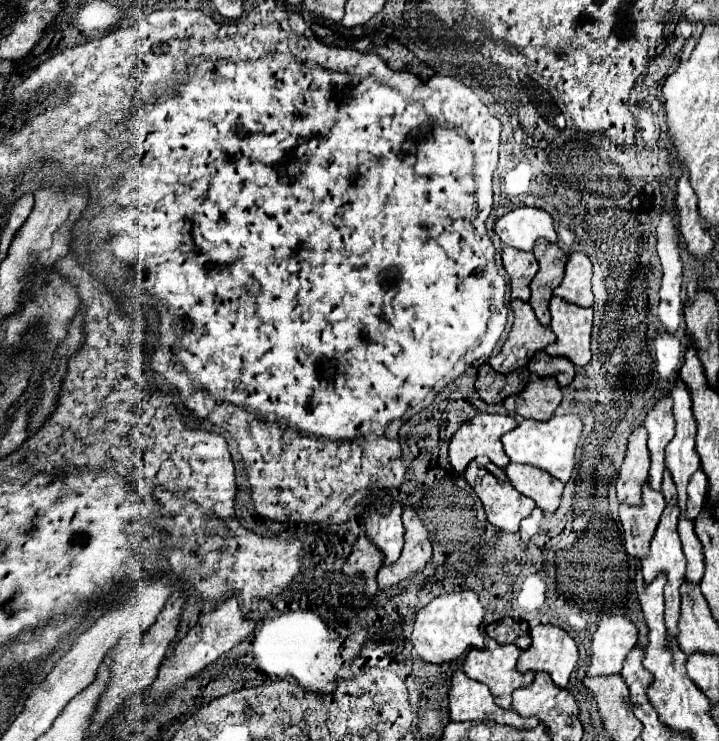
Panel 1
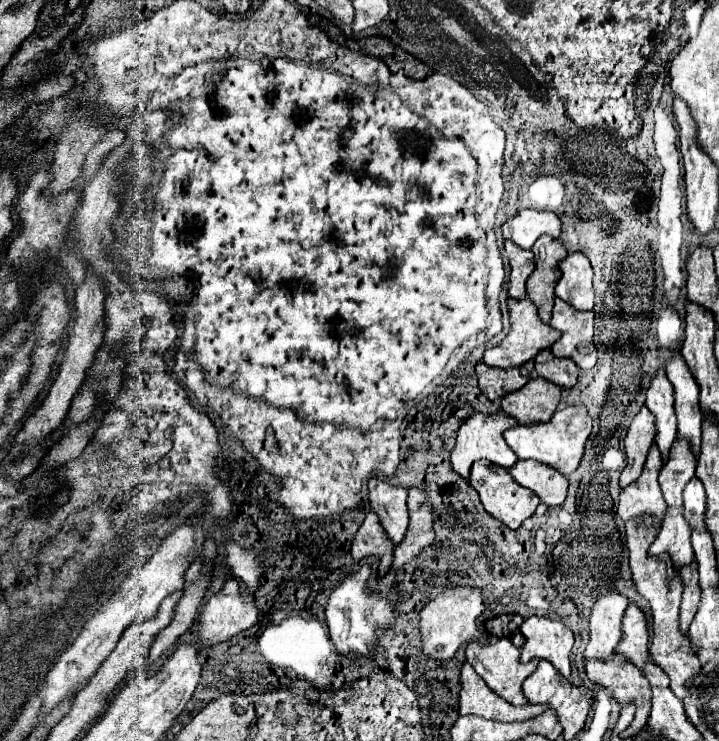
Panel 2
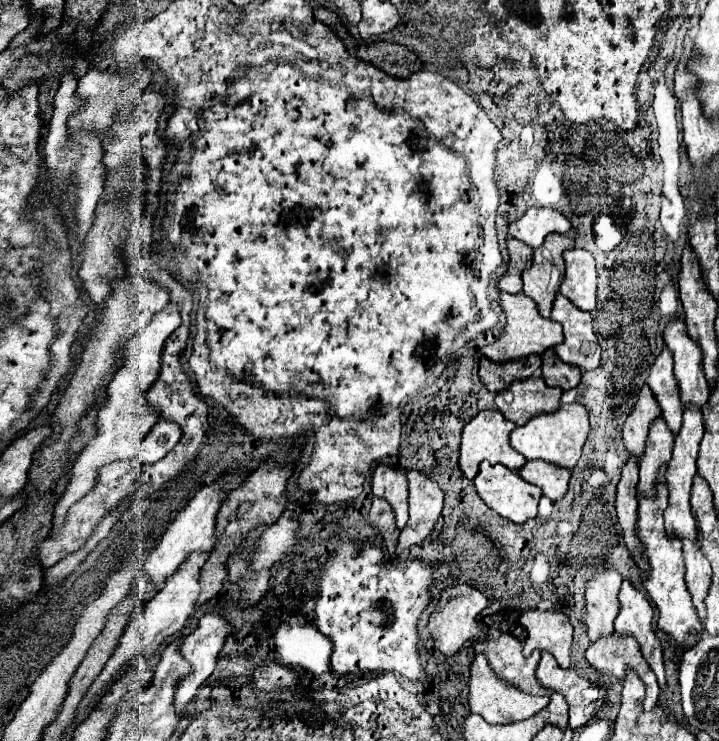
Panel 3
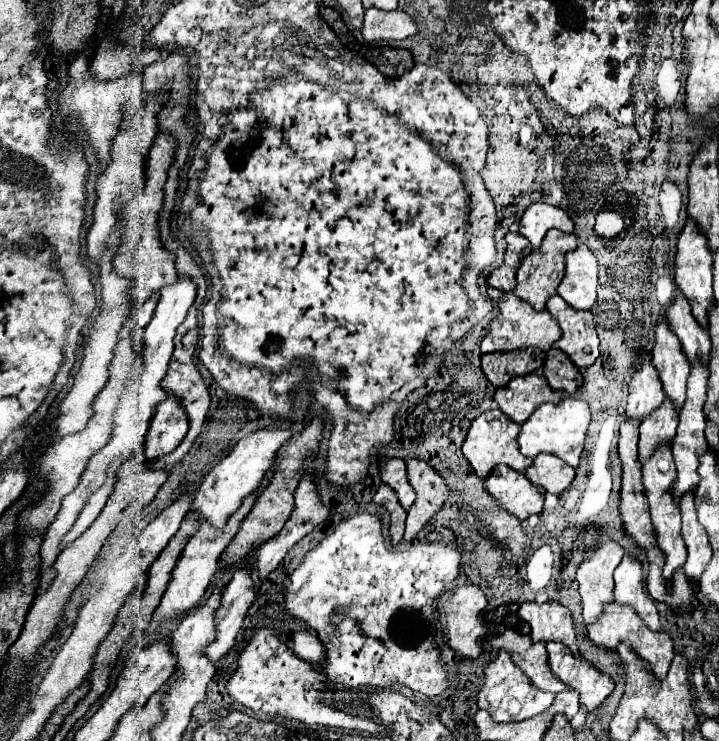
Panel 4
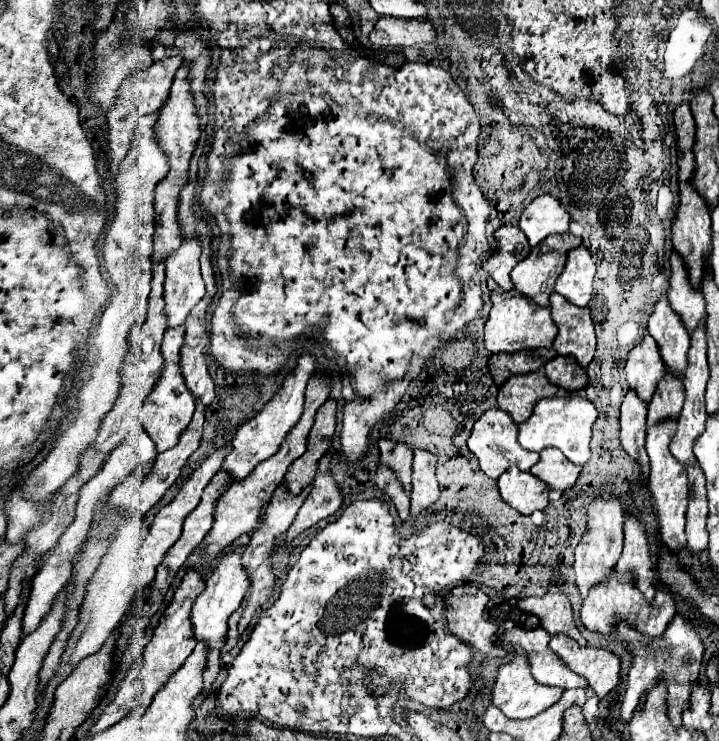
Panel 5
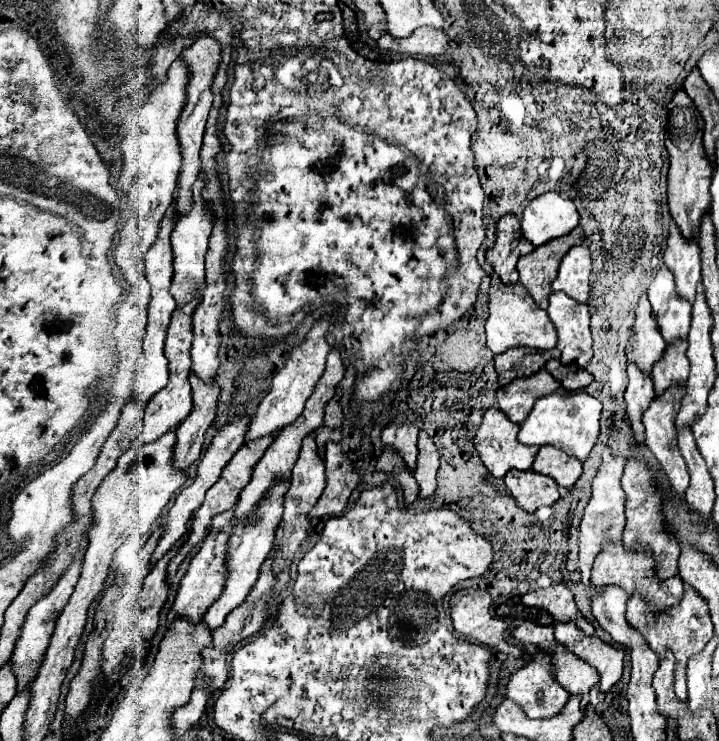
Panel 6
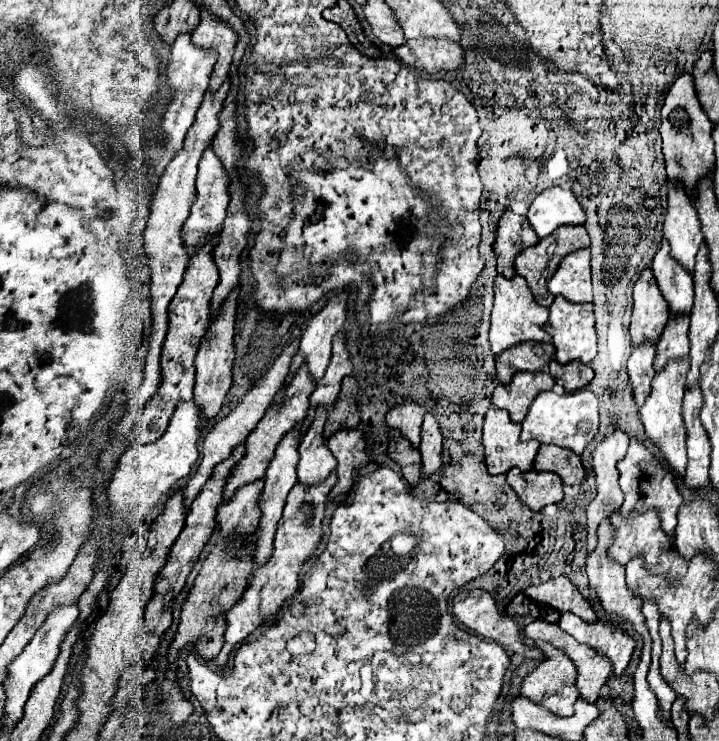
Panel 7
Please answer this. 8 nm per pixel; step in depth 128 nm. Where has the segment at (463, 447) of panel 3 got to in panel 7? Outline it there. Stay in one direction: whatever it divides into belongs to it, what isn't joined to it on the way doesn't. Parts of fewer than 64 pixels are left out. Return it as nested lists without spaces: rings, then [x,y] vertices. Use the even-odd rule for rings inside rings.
[[[490,408],[484,418],[482,444],[490,474],[506,474],[510,468],[532,470],[540,442],[522,442],[520,424],[512,422],[506,410]]]

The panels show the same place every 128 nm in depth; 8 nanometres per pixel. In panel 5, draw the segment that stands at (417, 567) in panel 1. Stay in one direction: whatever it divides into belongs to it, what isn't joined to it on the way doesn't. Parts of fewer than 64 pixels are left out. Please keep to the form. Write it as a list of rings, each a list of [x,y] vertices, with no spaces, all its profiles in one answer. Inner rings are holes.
[[[414,450],[412,460],[412,494],[410,494],[410,516],[416,518],[428,506],[440,498],[440,488],[434,476],[436,458],[426,450]]]

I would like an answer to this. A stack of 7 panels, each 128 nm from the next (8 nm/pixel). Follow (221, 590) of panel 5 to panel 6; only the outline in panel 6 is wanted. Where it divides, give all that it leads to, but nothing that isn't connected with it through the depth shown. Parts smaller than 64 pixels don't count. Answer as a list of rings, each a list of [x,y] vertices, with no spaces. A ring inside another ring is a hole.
[[[276,482],[276,486],[266,494],[266,498],[262,500],[262,504],[258,506],[258,522],[250,522],[250,524],[236,524],[228,542],[228,550],[226,550],[226,568],[228,568],[228,576],[224,582],[224,592],[220,594],[220,598],[206,610],[202,622],[208,626],[208,630],[216,630],[220,628],[220,624],[224,624],[226,616],[244,602],[244,598],[248,596],[250,588],[254,586],[260,566],[266,560],[268,552],[272,550],[272,542],[274,542],[274,528],[278,526],[278,522],[282,520],[282,498],[288,490],[288,482]]]

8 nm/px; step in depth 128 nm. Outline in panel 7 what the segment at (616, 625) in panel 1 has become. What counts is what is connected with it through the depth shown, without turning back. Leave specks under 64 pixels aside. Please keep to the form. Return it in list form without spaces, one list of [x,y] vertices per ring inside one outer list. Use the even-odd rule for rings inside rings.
[[[614,430],[610,436],[606,436],[604,442],[600,442],[596,446],[596,450],[592,452],[592,470],[596,474],[596,498],[588,504],[586,508],[586,516],[588,516],[588,536],[586,536],[586,546],[588,546],[588,554],[592,552],[592,548],[596,546],[596,530],[598,530],[598,524],[608,520],[620,506],[622,506],[622,500],[624,500],[624,494],[618,486],[618,470],[616,470],[616,464],[626,456],[626,450],[628,450],[628,436],[626,432],[622,430]]]

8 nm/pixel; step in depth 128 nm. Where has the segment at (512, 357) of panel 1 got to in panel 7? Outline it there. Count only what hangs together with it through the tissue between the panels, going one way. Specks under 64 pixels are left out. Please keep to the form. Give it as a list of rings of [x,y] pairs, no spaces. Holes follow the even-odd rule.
[[[498,274],[494,280],[494,308],[492,308],[492,320],[490,320],[492,352],[500,354],[506,348],[526,340],[552,342],[552,338],[546,332],[546,326],[548,326],[548,308],[536,304],[526,280],[522,276],[514,276],[508,280],[502,274]]]

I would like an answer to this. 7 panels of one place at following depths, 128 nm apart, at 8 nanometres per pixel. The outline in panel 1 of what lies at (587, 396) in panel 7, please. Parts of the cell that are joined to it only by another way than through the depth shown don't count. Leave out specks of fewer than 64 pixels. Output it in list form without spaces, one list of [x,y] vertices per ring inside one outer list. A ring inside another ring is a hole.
[[[574,414],[552,416],[546,422],[528,418],[528,420],[522,420],[512,432],[504,434],[502,444],[504,444],[504,450],[510,458],[510,462],[536,466],[536,468],[548,472],[550,476],[558,478],[560,482],[566,482],[574,470],[574,452],[576,452],[580,432],[582,432],[582,420]]]

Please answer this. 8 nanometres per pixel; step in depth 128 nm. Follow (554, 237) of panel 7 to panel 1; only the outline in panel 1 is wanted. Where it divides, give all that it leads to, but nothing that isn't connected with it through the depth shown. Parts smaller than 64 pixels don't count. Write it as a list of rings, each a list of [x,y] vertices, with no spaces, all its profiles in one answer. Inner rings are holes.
[[[540,238],[534,244],[534,256],[540,264],[538,274],[532,278],[530,282],[530,290],[532,296],[528,300],[528,304],[532,306],[538,322],[542,326],[550,326],[550,298],[552,298],[552,290],[556,286],[560,286],[560,280],[564,276],[564,264],[566,264],[566,254],[552,242]]]

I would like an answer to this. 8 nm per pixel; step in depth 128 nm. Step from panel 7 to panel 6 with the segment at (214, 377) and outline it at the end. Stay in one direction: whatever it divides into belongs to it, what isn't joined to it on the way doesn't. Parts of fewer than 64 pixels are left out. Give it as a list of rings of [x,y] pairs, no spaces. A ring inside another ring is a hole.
[[[190,376],[192,384],[192,412],[176,428],[176,444],[172,454],[172,468],[184,472],[192,462],[198,460],[204,444],[204,432],[212,424],[216,414],[216,402],[220,388],[214,384],[204,384],[196,376]]]

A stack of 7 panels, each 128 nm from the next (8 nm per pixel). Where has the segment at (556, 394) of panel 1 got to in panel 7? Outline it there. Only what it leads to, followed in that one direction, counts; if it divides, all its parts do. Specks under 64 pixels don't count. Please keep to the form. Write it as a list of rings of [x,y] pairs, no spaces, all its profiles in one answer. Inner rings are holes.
[[[540,370],[540,372],[518,372],[510,384],[506,384],[506,386],[500,384],[494,390],[492,402],[496,408],[508,410],[508,414],[514,422],[522,422],[524,416],[528,414],[532,400],[540,392],[552,390],[554,384],[556,382],[552,380],[552,376],[544,370]]]

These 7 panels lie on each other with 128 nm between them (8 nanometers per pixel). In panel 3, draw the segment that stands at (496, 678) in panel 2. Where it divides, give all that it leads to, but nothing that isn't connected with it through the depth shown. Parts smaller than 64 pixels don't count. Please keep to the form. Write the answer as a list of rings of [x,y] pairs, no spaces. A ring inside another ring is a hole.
[[[502,634],[498,640],[482,648],[482,654],[486,656],[492,672],[500,676],[500,680],[506,680],[508,684],[532,696],[550,696],[552,694],[550,690],[542,688],[534,676],[538,660],[540,660],[540,652],[536,650],[532,652],[530,658],[524,658],[522,642],[516,640],[514,636]]]

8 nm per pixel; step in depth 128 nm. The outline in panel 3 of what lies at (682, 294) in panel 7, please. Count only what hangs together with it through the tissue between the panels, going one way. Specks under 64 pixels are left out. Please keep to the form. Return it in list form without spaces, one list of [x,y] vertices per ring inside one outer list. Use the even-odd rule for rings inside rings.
[[[668,348],[662,350],[662,354],[656,358],[656,362],[650,368],[648,376],[648,386],[652,394],[656,396],[656,402],[660,404],[662,418],[666,420],[668,428],[676,436],[682,424],[682,404],[678,398],[678,384],[672,374],[672,354]]]

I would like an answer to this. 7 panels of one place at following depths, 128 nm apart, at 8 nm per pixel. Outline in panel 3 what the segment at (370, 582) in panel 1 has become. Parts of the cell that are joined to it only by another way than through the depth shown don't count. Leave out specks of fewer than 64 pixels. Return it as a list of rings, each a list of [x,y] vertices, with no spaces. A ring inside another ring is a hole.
[[[382,498],[372,500],[372,508],[370,508],[370,514],[368,514],[368,524],[382,532],[382,542],[388,550],[388,556],[390,556],[390,560],[396,560],[394,548],[396,548],[400,530],[394,524],[394,512],[386,504],[386,500],[382,500]]]

